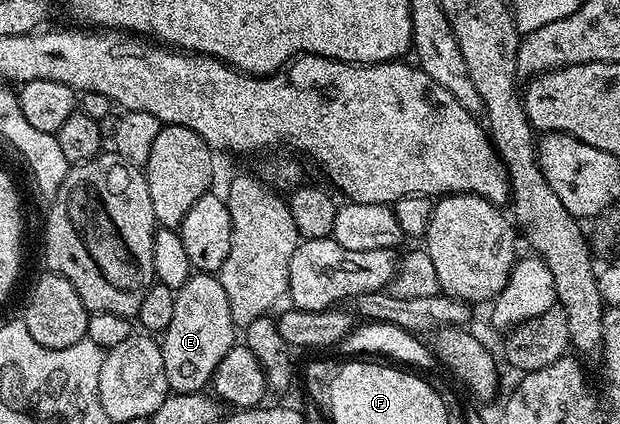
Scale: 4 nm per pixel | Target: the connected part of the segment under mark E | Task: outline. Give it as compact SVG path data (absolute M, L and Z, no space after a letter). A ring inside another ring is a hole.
M193 273L181 287L175 288L175 292L174 314L158 339L168 390L172 393L203 392L211 384L226 353L238 343L238 325L232 320L226 289L222 289L215 274Z

